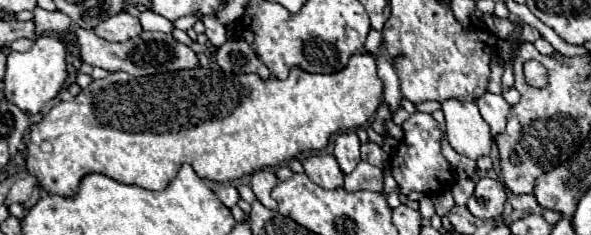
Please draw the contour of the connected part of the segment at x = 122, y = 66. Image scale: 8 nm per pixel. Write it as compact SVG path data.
M75 28L75 34L77 34L77 44L81 46L81 60L109 72L121 70L131 76L149 76L159 72L177 72L177 70L189 70L201 66L197 54L189 46L177 42L171 34L143 32L127 42L107 42L95 36L91 30L83 30L83 28Z

